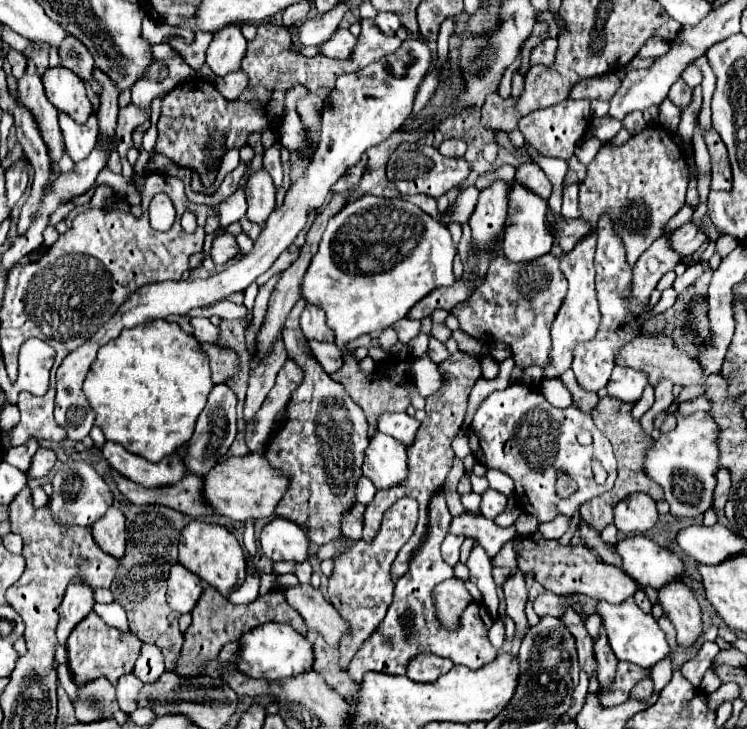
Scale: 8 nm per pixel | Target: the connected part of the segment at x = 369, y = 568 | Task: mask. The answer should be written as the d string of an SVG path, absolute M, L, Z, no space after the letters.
M400 499L384 513L382 525L380 525L374 541L370 541L370 543L366 543L362 539L354 541L344 553L338 553L334 557L334 571L332 571L330 583L328 583L330 603L352 625L352 635L342 639L342 649L340 649L340 665L344 669L348 667L348 661L358 651L362 641L384 619L386 609L392 603L394 583L390 579L390 565L392 565L396 553L400 551L400 547L412 535L416 519L418 519L418 503L414 499Z

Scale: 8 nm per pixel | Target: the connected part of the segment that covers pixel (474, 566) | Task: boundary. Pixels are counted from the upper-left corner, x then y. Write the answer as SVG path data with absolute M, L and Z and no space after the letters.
M474 547L470 557L468 557L468 569L470 569L470 581L482 591L484 595L484 604L488 609L490 616L494 619L498 617L498 587L492 577L492 559L482 551L482 547Z

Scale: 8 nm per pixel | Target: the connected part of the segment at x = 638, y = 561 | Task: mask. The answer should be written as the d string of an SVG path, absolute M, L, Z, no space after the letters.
M646 535L624 537L612 547L622 559L622 569L640 585L658 589L662 583L670 583L686 575L682 559L672 551L656 545Z

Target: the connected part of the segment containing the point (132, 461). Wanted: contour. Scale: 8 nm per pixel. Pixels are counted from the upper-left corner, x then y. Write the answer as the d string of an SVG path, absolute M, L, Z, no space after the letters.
M106 441L102 445L102 455L118 473L146 487L164 487L178 483L178 479L182 479L182 475L186 473L186 467L176 453L166 455L166 459L158 463L148 463L148 459L126 451L122 445Z

